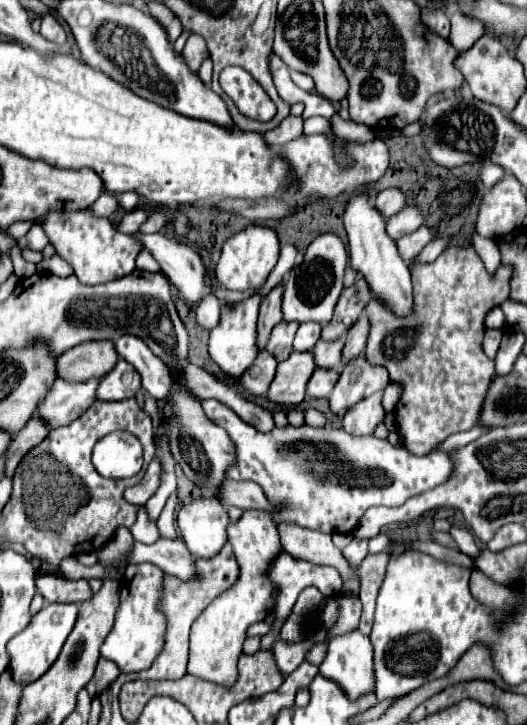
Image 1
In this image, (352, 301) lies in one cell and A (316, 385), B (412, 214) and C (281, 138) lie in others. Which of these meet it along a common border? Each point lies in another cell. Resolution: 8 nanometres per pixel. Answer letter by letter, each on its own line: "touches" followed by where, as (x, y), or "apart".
A: apart
B: apart
C: apart

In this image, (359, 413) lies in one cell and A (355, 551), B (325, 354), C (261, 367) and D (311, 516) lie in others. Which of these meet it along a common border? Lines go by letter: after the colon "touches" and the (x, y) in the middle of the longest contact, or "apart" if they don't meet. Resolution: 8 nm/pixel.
A: apart
B: apart
C: apart
D: touches (355, 435)

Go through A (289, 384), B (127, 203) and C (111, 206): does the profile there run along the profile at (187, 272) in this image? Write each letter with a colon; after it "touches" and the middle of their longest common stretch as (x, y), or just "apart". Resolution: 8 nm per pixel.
A: apart
B: apart
C: apart

